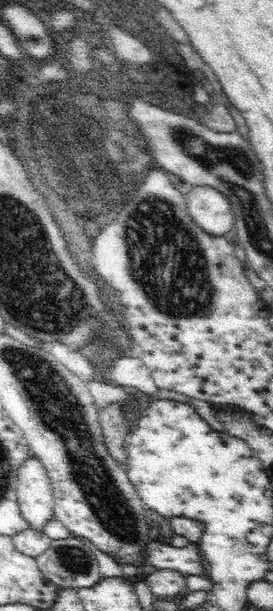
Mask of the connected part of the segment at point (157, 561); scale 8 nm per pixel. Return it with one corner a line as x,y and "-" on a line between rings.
152,540
147,544
146,555
148,566
179,570
187,576
205,576
204,563
194,542
187,547
174,547

